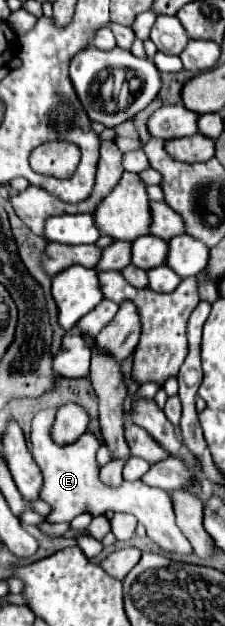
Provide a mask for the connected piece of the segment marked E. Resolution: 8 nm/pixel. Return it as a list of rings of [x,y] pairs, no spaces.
[[[43,409],[35,415],[31,423],[31,455],[35,463],[43,471],[43,489],[41,499],[51,505],[51,513],[47,515],[47,523],[63,523],[73,521],[81,513],[91,513],[93,517],[105,513],[131,513],[139,523],[145,525],[147,535],[165,551],[173,553],[191,553],[191,545],[187,537],[183,537],[181,529],[175,525],[175,513],[171,505],[171,497],[167,491],[149,487],[143,481],[123,481],[119,487],[105,485],[99,479],[97,465],[97,449],[99,441],[93,431],[85,431],[71,445],[57,445],[51,437],[51,427],[55,421],[57,409]]]

